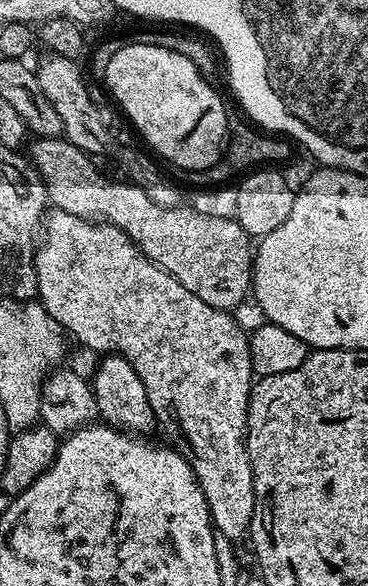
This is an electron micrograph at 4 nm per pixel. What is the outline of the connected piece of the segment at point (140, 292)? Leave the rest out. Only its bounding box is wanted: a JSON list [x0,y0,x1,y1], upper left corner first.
[34,209,254,539]

